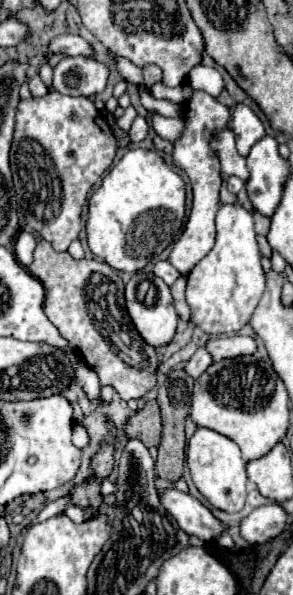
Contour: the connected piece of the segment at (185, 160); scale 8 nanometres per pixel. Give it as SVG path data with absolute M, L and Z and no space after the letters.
M194 92L194 96L184 106L184 120L186 120L186 130L182 138L174 144L174 164L188 174L192 182L192 190L194 190L194 202L192 202L192 212L186 222L186 228L182 236L178 238L178 242L174 244L168 258L170 264L180 270L180 274L188 274L194 268L194 264L200 262L214 246L214 236L216 236L214 216L218 212L218 190L220 190L222 178L220 178L218 158L210 150L210 134L216 128L228 126L230 110L224 104L220 104L216 98L212 98L210 94Z

